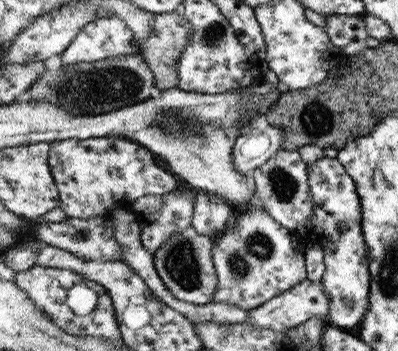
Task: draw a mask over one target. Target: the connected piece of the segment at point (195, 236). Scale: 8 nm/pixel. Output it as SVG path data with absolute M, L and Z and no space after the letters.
M195 225L177 233L159 249L156 254L156 265L167 286L181 300L195 304L209 304L215 300L219 290L219 273L215 265L215 240L211 235L199 232Z

